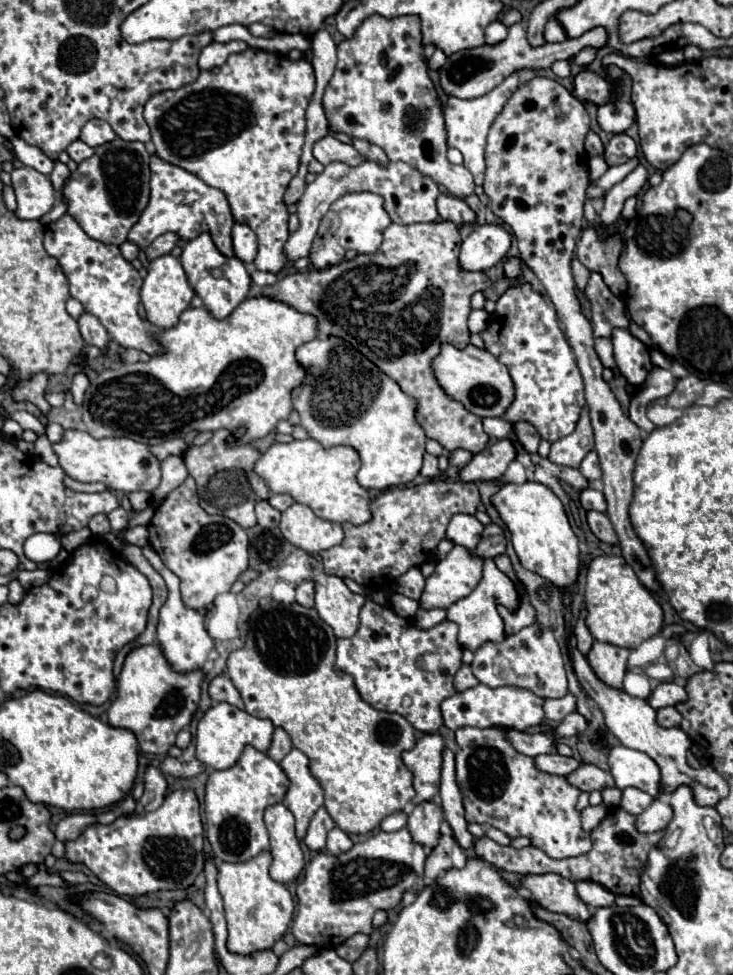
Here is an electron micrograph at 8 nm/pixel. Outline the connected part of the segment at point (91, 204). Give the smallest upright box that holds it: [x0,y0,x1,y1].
[65,138,149,244]

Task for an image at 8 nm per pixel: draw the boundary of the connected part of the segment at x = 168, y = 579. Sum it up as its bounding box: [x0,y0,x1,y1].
[143,546,213,674]

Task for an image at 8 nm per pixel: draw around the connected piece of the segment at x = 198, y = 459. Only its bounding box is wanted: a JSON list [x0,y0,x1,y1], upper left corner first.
[183,430,269,528]

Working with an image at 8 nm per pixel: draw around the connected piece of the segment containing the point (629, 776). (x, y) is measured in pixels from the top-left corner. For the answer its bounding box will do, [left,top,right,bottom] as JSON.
[607,746,659,798]

